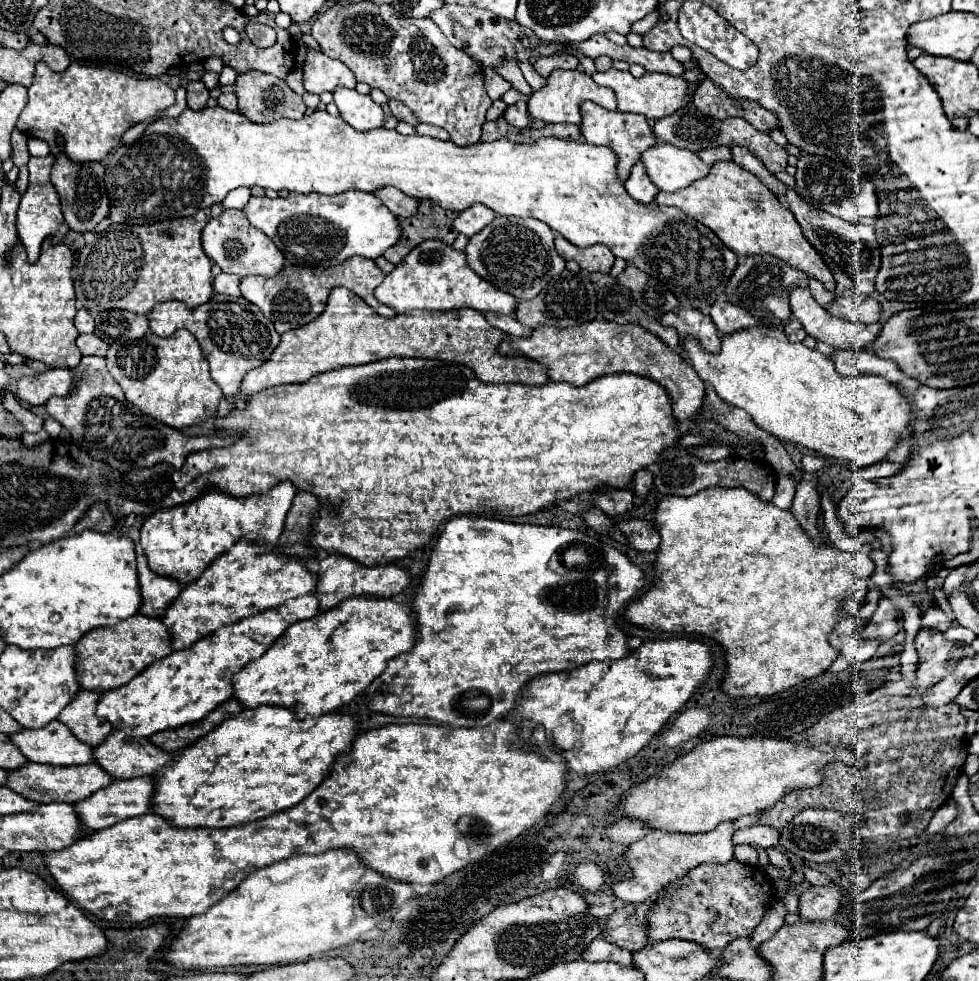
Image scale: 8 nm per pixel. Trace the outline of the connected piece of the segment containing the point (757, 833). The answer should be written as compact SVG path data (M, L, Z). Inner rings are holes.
M750 826L744 830L736 830L732 836L734 844L752 844L752 846L760 846L760 848L770 848L776 846L780 838L780 832L776 828L768 828L768 826Z

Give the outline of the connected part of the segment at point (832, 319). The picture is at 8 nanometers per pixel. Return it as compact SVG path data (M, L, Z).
M808 288L792 290L790 308L792 308L792 316L802 322L804 330L812 338L822 340L822 342L830 344L832 348L862 352L868 348L868 344L872 344L876 340L876 336L872 332L868 332L866 326L848 322L848 320L840 320L840 318L828 314L822 306L818 306L814 302Z

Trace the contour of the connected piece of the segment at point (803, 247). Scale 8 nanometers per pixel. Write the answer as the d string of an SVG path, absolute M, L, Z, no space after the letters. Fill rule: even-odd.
M720 162L712 166L712 172L682 188L674 194L660 192L656 196L656 204L660 206L676 206L684 210L698 222L704 222L726 248L736 252L738 256L756 256L756 254L772 254L784 260L788 266L806 272L808 276L820 280L826 290L834 290L836 282L832 272L822 262L820 254L810 246L810 242L800 232L800 226L794 214L780 204L780 200L750 172L740 168L734 162Z

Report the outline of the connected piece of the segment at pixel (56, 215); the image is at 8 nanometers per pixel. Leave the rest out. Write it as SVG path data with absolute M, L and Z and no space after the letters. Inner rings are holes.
M48 154L46 158L30 158L28 170L30 170L30 184L26 194L20 200L18 208L18 238L22 246L26 248L28 260L36 262L40 256L40 244L46 236L56 236L56 234L66 234L70 228L64 224L62 212L60 212L60 200L56 200L56 190L52 188L50 182L50 170L54 164L54 154Z

